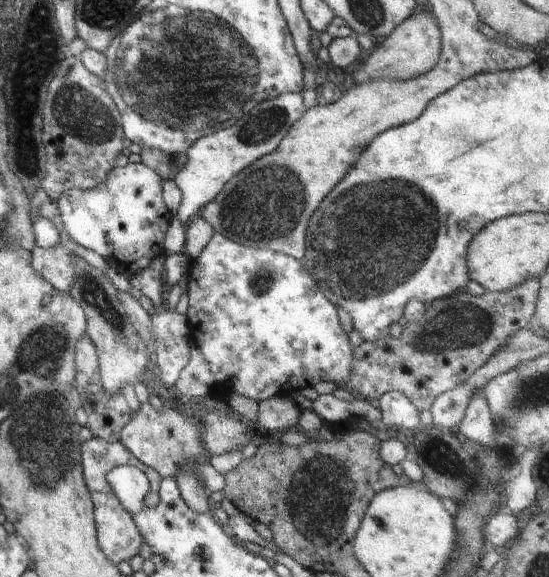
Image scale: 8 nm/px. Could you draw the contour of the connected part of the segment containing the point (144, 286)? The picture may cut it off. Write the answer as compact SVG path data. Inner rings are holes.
M164 252L161 255L155 256L147 268L143 268L137 274L129 277L131 285L137 288L141 295L147 296L153 302L153 307L162 312L166 309L162 305L163 288L161 286L163 280L161 273L164 269L165 258L166 254Z

